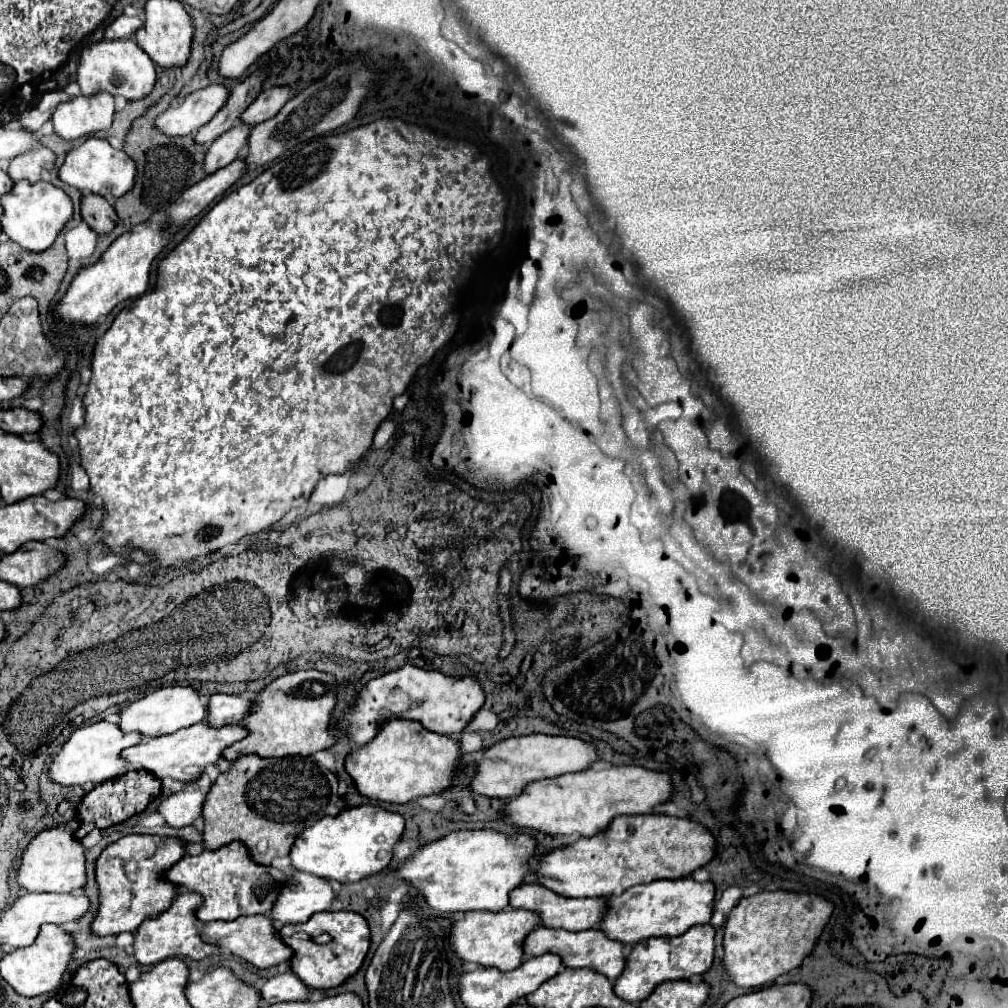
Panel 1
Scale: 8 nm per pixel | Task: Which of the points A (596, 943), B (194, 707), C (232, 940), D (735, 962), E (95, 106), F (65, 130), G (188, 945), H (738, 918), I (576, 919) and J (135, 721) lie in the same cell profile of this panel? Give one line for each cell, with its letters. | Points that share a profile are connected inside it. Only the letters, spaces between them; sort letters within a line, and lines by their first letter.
A
B J
C
D H
E F
G
I

